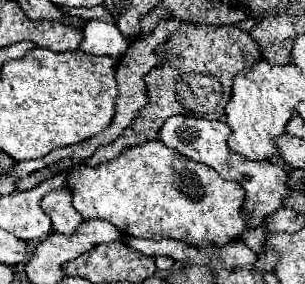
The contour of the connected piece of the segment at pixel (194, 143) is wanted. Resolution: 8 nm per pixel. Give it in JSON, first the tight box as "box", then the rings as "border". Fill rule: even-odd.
{"box":[159,115,287,229],"border":[[[189,115],[169,117],[159,131],[159,139],[167,147],[179,151],[181,155],[185,155],[193,161],[199,161],[199,163],[213,167],[223,179],[237,181],[237,183],[249,181],[249,211],[245,211],[245,215],[249,215],[249,221],[247,221],[249,229],[255,229],[263,223],[265,215],[277,211],[281,207],[283,199],[287,197],[287,173],[271,161],[251,161],[251,159],[241,157],[239,153],[231,151],[227,145],[229,135],[231,135],[231,127],[227,123],[195,119]]]}

